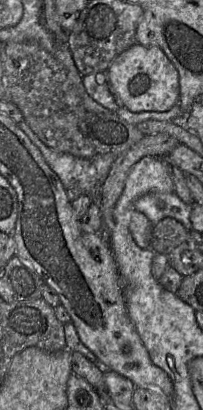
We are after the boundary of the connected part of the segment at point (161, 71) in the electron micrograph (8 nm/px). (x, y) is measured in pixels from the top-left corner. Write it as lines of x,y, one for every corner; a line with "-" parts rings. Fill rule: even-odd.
135,43
119,54
107,69
114,91
131,112
165,112
179,102
179,75
174,64
157,46

